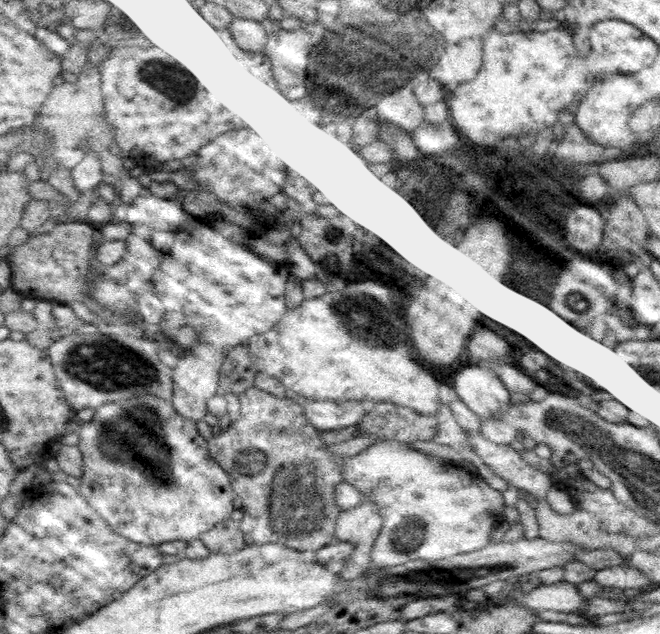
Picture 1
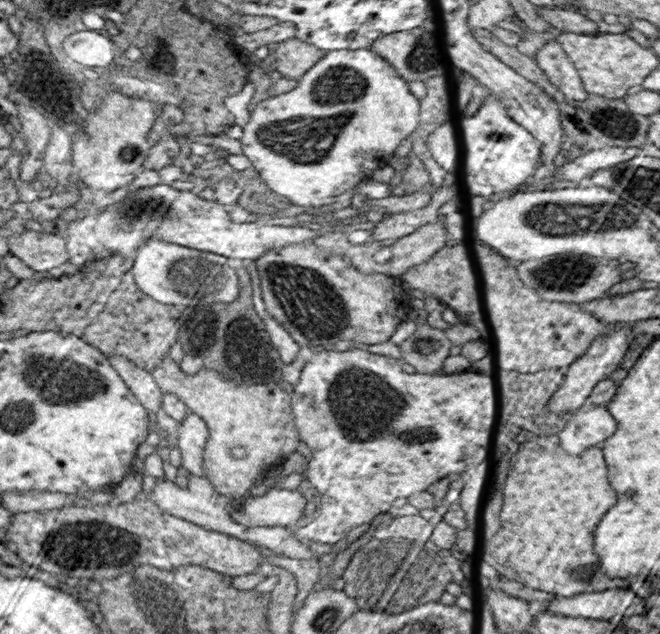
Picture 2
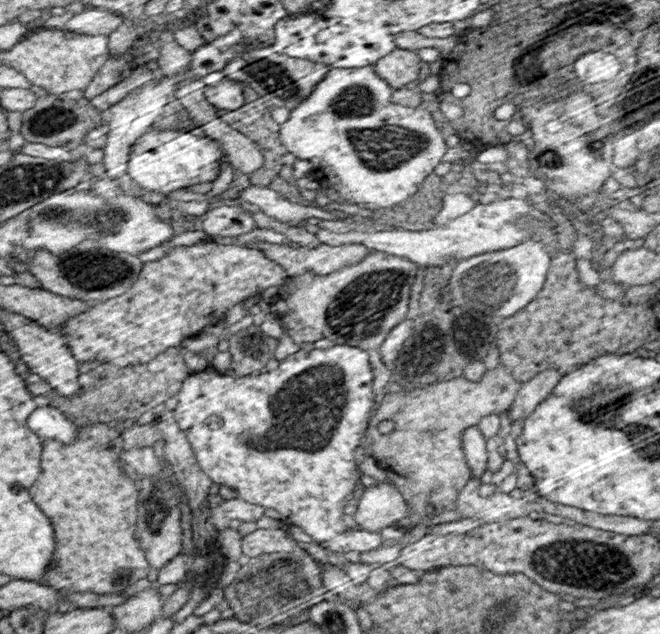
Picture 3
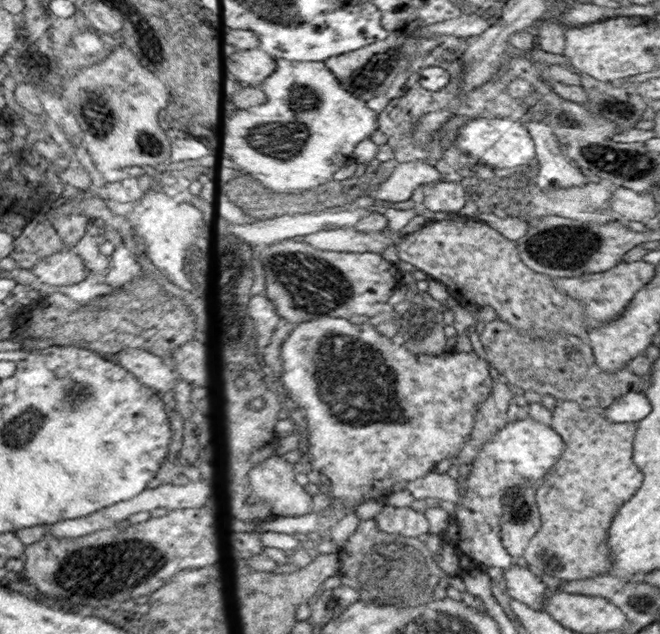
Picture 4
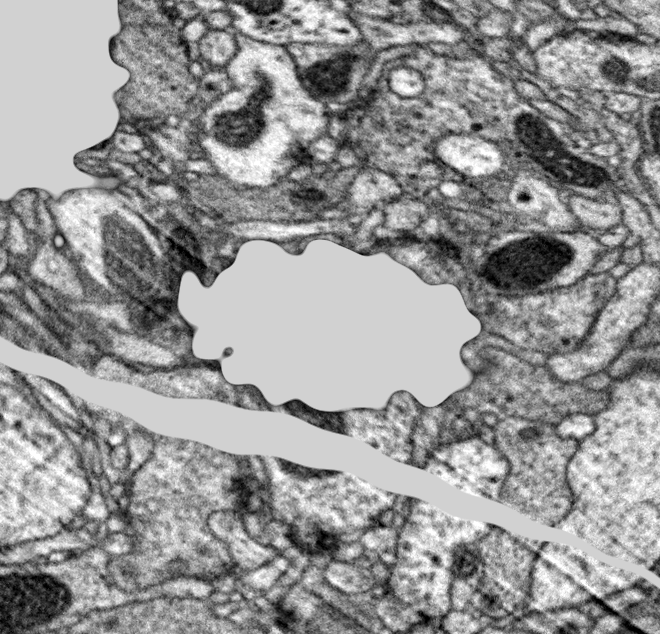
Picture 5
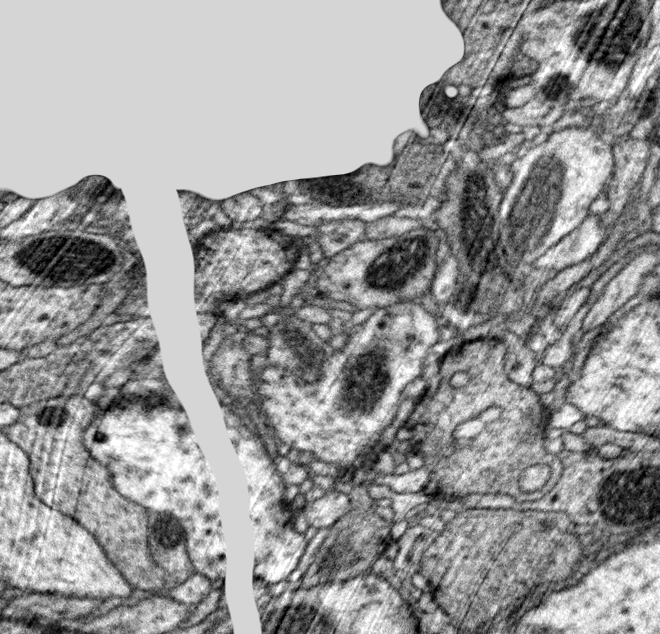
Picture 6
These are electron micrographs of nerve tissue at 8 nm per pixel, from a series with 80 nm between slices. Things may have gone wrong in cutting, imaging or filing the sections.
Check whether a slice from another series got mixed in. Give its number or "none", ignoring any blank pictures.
1

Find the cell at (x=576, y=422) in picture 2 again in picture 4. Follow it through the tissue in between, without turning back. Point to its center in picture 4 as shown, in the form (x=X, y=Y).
(x=631, y=408)

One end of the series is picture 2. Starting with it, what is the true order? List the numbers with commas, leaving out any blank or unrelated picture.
2, 3, 4, 5, 6

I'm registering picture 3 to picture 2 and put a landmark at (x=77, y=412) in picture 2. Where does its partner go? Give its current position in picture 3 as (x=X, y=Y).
(x=584, y=437)

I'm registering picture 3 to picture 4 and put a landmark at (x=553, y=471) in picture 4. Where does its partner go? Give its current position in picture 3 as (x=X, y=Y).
(x=120, y=487)

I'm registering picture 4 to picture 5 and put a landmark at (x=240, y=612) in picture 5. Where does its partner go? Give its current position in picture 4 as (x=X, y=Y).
(x=293, y=565)

